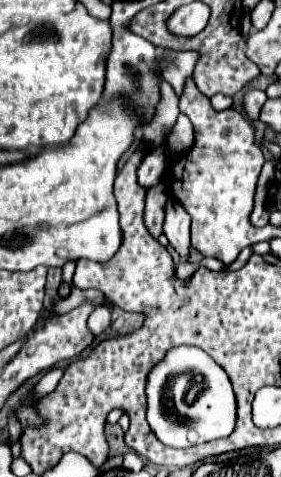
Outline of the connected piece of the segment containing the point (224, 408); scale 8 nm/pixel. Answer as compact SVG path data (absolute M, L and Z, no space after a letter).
M197 347L171 349L149 373L147 421L157 439L179 449L231 435L235 427L235 395L227 373Z

